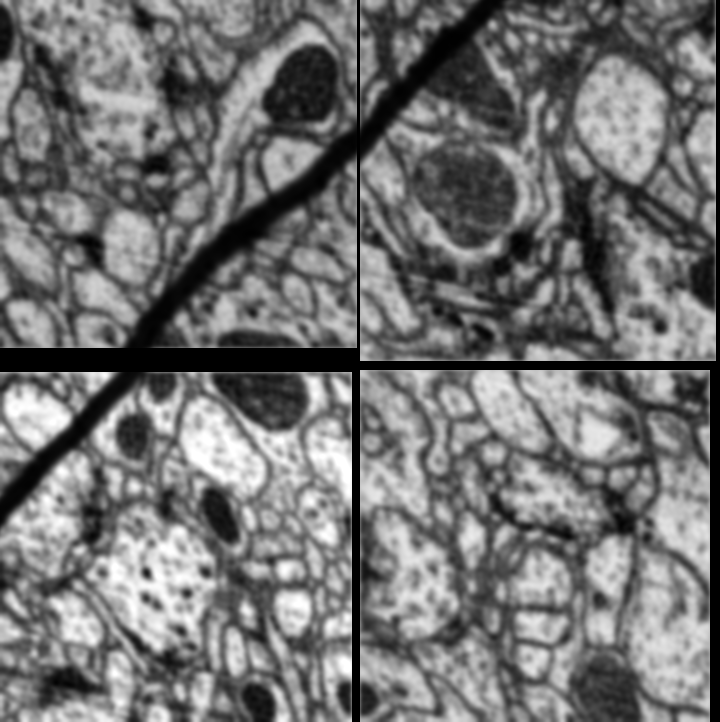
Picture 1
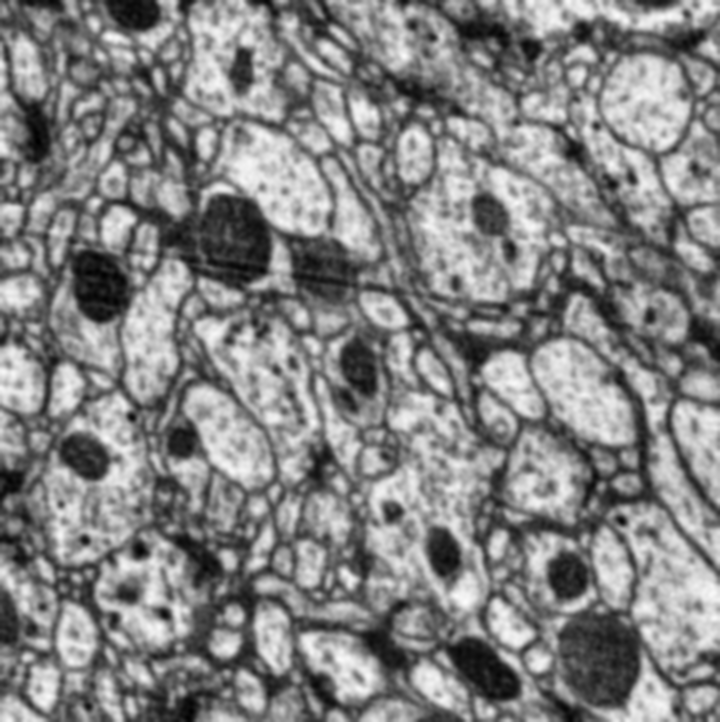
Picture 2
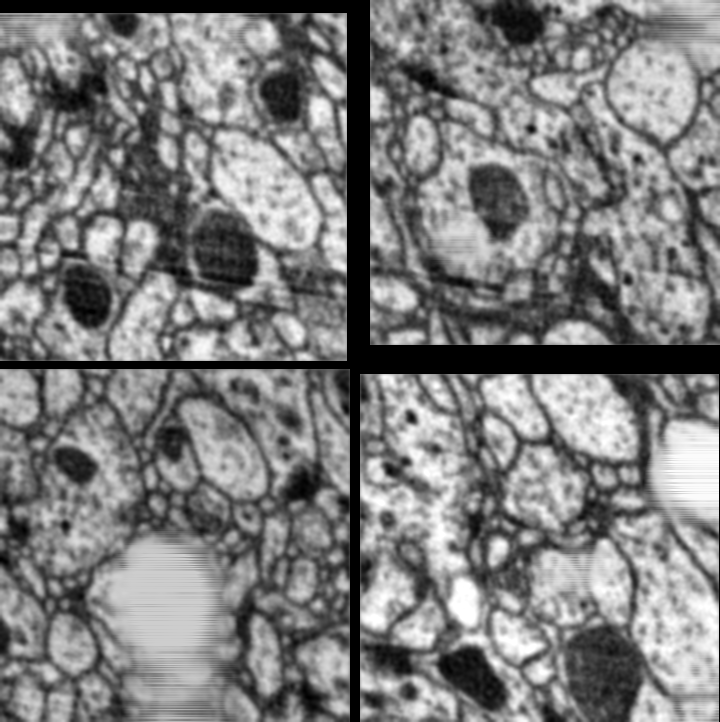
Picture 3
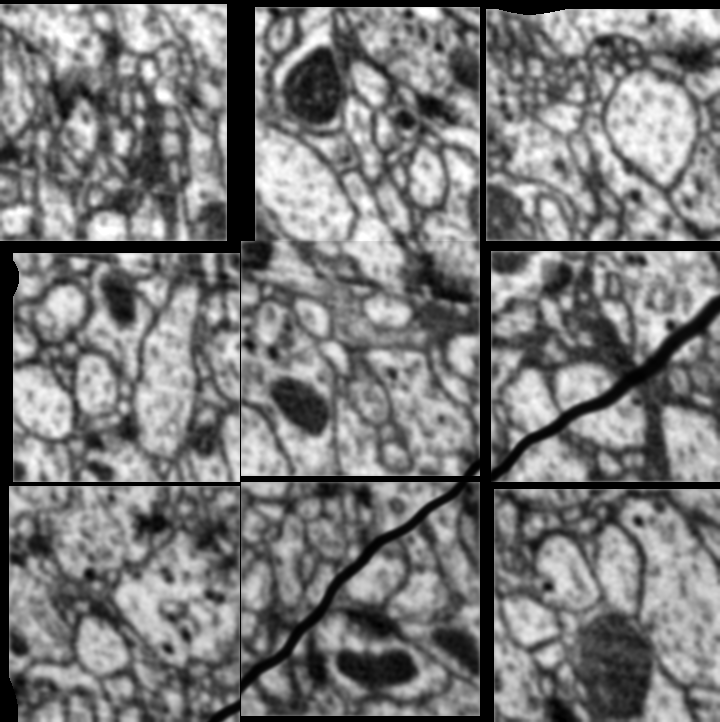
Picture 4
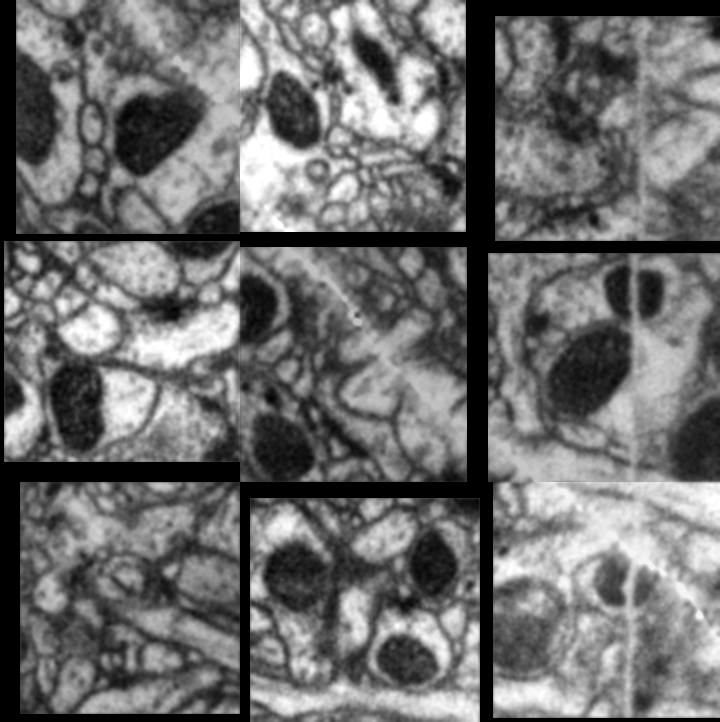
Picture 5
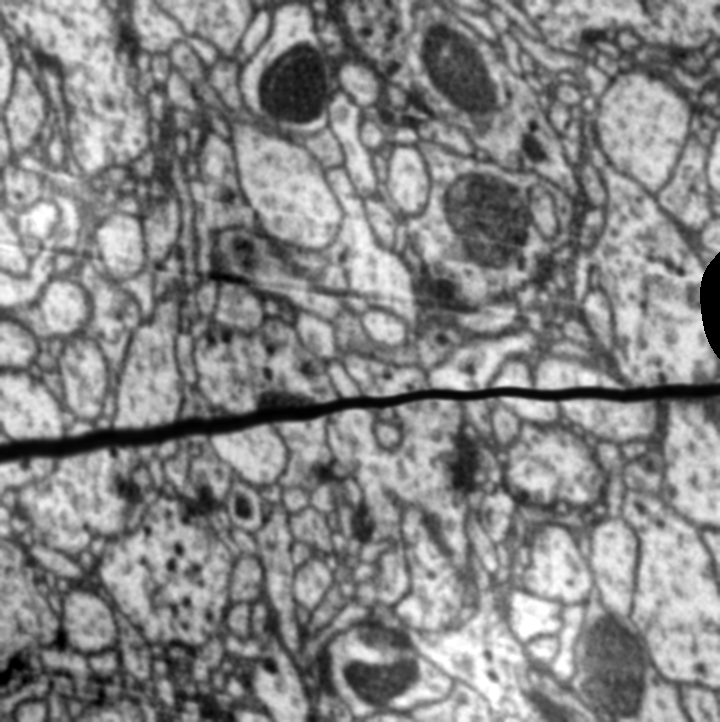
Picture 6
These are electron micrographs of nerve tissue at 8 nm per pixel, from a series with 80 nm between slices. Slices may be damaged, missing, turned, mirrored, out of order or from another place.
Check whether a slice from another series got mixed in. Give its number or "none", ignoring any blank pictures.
5

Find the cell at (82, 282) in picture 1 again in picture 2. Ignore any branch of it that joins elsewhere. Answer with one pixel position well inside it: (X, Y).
(22, 295)

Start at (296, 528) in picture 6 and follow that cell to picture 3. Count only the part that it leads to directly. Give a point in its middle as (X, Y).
(311, 530)

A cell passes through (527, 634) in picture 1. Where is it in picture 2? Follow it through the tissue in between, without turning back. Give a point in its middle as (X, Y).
(507, 624)

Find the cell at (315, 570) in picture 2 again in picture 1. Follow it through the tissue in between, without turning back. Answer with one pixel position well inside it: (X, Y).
(294, 607)

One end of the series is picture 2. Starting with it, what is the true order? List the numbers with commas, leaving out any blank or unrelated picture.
2, 3, 4, 6, 1

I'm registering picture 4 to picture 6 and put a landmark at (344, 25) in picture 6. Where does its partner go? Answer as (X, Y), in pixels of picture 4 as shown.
(360, 31)

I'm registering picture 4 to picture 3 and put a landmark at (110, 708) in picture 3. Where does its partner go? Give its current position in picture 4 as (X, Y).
(136, 712)

